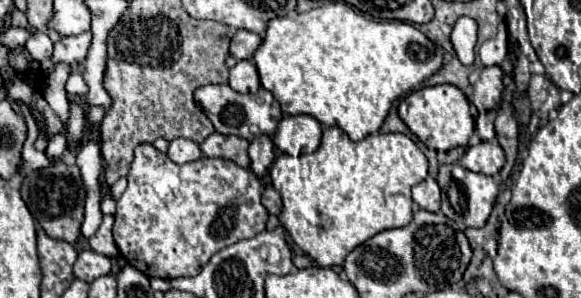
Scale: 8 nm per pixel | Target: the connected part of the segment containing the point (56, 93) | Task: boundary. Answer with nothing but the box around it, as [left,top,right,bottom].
[42,65,72,105]

